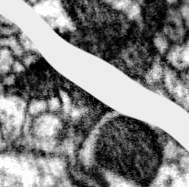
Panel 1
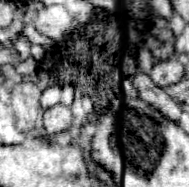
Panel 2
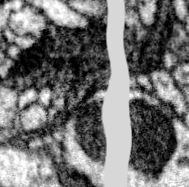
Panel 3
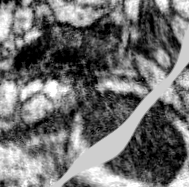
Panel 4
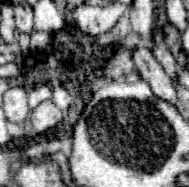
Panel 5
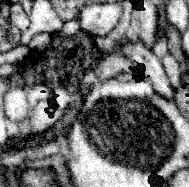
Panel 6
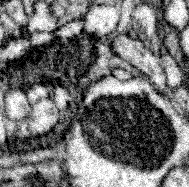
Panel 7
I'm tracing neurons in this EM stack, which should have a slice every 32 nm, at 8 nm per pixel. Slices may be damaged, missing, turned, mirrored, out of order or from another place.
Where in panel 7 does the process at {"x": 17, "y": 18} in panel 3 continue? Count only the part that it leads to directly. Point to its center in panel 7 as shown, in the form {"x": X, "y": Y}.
{"x": 14, "y": 8}

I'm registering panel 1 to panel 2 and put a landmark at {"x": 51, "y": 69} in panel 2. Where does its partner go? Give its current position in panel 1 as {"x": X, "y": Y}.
{"x": 32, "y": 82}

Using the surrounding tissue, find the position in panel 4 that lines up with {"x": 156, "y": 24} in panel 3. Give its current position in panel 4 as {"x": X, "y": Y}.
{"x": 138, "y": 15}

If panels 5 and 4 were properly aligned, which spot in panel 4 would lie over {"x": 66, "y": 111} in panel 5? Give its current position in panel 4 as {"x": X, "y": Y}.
{"x": 57, "y": 102}

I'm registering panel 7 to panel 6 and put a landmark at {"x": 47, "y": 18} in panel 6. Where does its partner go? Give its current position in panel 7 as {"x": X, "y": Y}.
{"x": 47, "y": 17}

